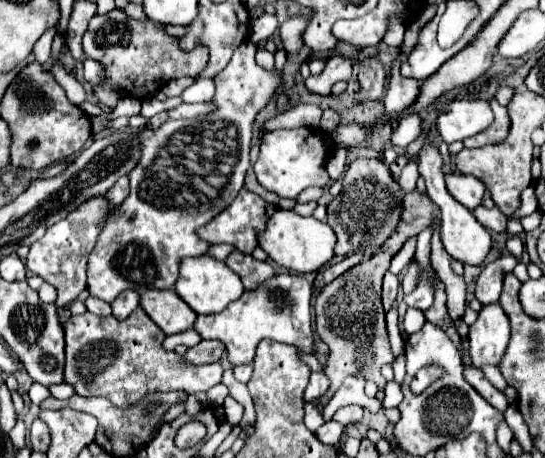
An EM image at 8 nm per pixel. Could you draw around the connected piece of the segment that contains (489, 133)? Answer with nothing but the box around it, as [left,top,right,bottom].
[463,98,511,148]

